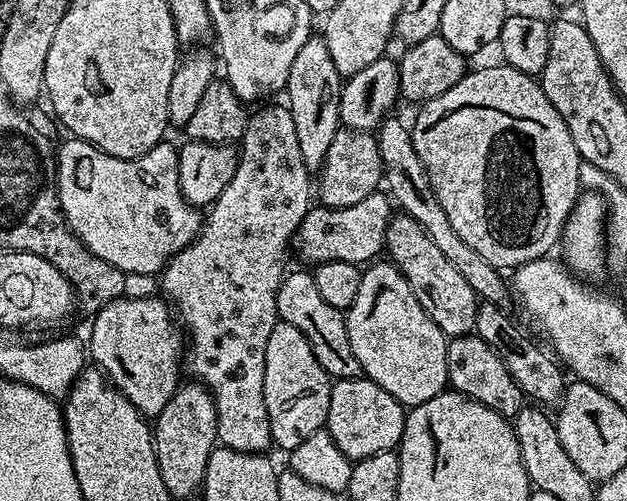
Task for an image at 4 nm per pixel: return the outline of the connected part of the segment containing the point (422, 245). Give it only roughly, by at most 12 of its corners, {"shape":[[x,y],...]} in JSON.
{"shape":[[407,213],[385,250],[448,339],[474,331],[480,299]]}

